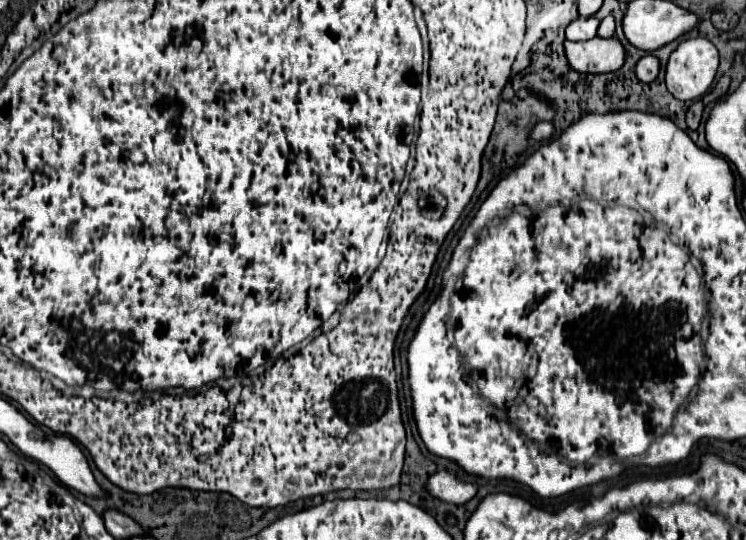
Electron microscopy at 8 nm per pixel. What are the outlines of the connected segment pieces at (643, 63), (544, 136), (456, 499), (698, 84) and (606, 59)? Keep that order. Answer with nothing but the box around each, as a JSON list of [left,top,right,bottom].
[[636,54,660,84],[532,122,554,142],[426,468,476,504],[666,36,718,100],[564,38,626,74]]

